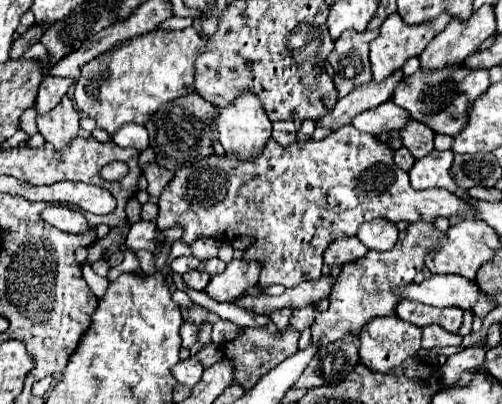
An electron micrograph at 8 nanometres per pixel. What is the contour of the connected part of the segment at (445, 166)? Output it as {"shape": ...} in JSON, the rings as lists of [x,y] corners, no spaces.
{"shape":[[[432,151],[422,159],[414,161],[414,167],[408,171],[410,183],[414,189],[428,189],[428,187],[446,187],[450,193],[470,199],[464,191],[454,185],[454,179],[450,177],[450,165],[452,165],[452,151]]]}

